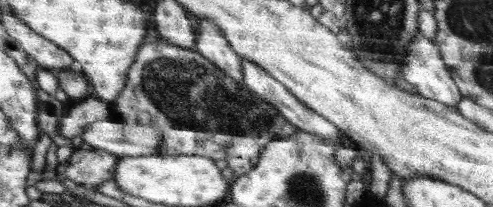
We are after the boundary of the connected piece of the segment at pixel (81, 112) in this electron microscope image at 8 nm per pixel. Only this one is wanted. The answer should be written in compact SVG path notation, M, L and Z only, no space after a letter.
M92 96L88 100L74 103L66 118L62 120L62 134L70 138L82 136L88 128L88 124L94 124L100 120L108 120L112 117L111 102Z

